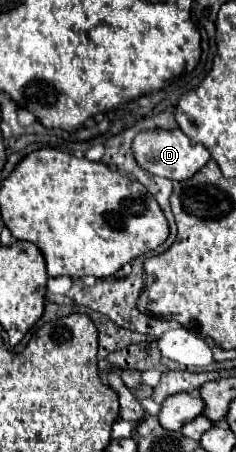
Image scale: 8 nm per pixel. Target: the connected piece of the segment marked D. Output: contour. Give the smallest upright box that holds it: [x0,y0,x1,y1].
[133,130,211,180]

